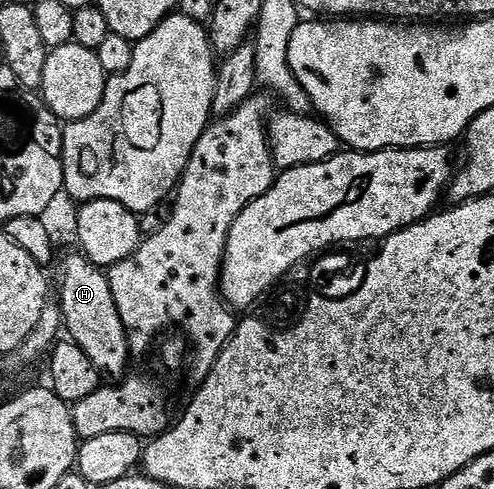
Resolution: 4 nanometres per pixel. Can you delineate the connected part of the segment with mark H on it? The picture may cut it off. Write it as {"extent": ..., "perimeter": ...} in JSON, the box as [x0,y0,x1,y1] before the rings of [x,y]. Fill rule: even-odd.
{"extent":[57,253,129,380],"perimeter":[[[82,253],[71,254],[59,266],[59,299],[57,299],[59,313],[63,316],[63,324],[70,341],[79,345],[81,352],[93,360],[93,368],[97,368],[100,379],[119,380],[124,377],[123,369],[127,366],[129,351],[127,348],[127,333],[121,324],[121,316],[117,316],[117,304],[113,304],[113,292],[109,288],[106,273],[95,266]]]}

